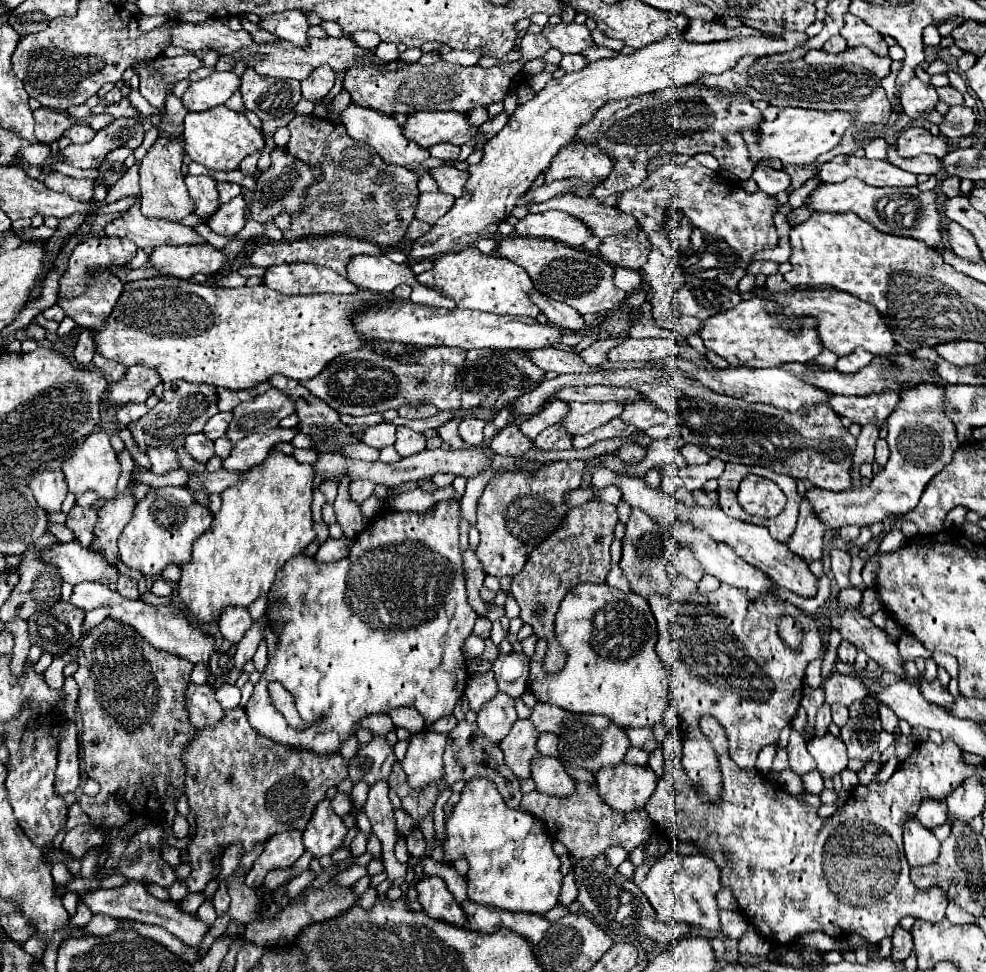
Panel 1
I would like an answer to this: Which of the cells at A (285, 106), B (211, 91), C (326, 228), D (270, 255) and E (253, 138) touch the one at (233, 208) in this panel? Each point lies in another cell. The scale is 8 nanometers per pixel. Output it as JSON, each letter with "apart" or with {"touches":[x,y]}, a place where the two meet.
{"A":"apart","B":"apart","C":"apart","D":"apart","E":"apart"}

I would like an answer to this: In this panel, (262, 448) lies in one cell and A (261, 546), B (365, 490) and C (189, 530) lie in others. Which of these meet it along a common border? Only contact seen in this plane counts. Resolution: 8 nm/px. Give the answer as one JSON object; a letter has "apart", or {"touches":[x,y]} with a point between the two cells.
{"A":{"touches":[259,464]},"B":"apart","C":"apart"}

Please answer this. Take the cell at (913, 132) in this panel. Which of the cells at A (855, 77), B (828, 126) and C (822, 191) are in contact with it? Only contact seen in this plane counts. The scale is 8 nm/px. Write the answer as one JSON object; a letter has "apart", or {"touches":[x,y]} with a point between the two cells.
{"A":"apart","B":"apart","C":"apart"}

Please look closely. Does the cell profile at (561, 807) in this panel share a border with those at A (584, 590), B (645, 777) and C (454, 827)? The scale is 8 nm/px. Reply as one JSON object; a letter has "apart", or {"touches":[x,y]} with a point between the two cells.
{"A":"apart","B":{"touches":[609,805]},"C":{"touches":[540,820]}}

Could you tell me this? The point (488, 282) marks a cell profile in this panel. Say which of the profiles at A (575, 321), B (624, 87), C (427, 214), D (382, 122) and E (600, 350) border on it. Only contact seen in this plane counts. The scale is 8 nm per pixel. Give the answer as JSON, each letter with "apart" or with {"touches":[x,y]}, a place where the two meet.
{"A":{"touches":[533,302]},"B":{"touches":[450,250]},"C":"apart","D":"apart","E":"apart"}

